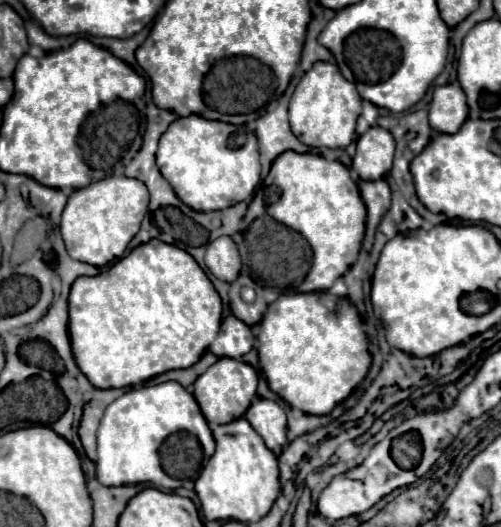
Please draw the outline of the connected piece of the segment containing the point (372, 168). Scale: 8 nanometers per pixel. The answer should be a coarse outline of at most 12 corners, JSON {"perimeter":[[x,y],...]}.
{"perimeter":[[370,127],[352,159],[360,179],[382,179],[394,159],[394,137]]}

